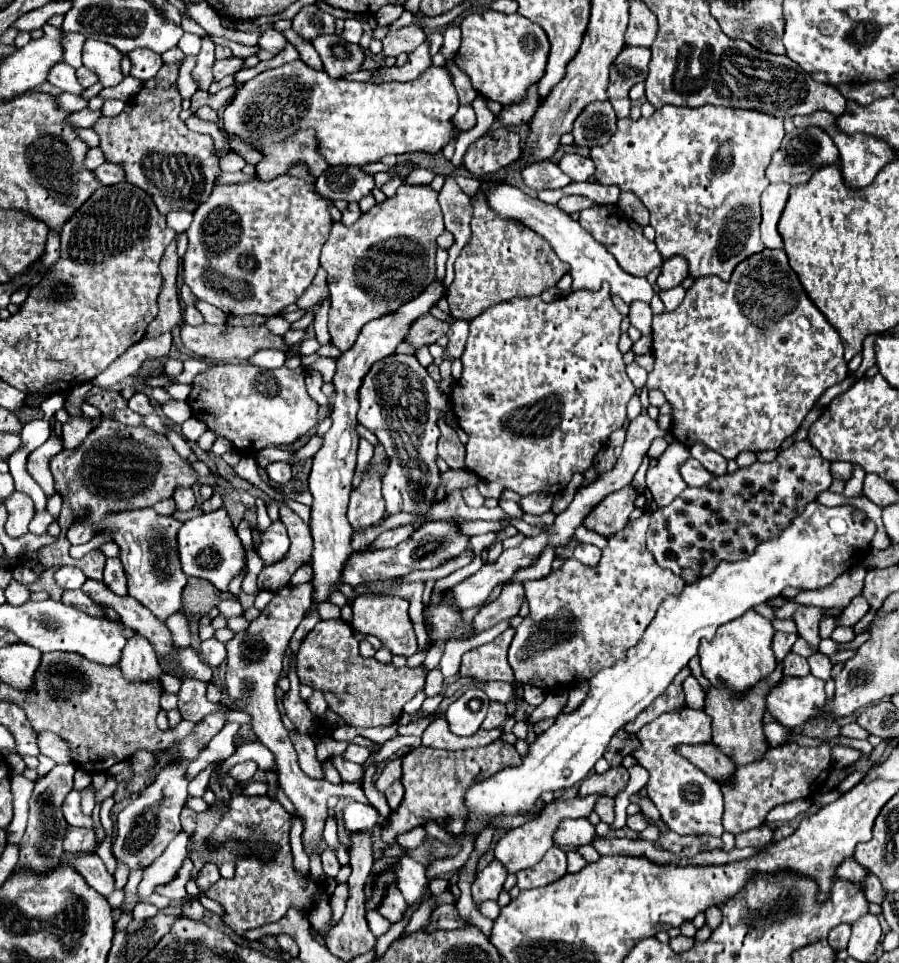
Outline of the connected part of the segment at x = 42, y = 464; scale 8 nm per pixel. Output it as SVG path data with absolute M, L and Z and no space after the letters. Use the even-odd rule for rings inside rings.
M48 438L40 448L36 448L30 456L28 456L28 464L26 464L26 470L28 474L38 482L38 486L46 492L46 496L52 496L56 492L54 488L54 478L52 478L52 472L48 468L50 464L50 458L54 454L58 454L62 450L62 438Z

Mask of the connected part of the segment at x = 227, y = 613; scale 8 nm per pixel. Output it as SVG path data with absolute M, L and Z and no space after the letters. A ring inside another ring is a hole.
M230 598L230 600L222 600L218 604L218 610L224 618L232 618L232 616L240 616L242 614L242 606L236 598Z

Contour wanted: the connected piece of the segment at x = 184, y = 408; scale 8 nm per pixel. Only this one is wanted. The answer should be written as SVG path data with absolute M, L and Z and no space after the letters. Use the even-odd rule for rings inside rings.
M170 400L170 402L164 402L160 404L164 416L174 422L174 424L182 424L184 420L188 420L192 414L190 414L190 408L186 402L176 402L176 400Z

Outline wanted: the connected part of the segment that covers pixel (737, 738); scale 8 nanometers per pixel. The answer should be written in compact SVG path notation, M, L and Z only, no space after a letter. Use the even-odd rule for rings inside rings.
M783 661L777 663L777 667L764 680L760 680L752 690L748 690L740 700L734 700L730 696L728 690L724 688L712 688L706 696L706 706L704 712L712 718L712 742L716 742L716 746L720 746L722 754L726 754L736 766L744 766L748 762L758 762L760 758L764 758L768 746L766 746L766 736L762 730L762 718L764 718L764 698L768 696L768 690L772 690L772 686L776 685L782 678Z

